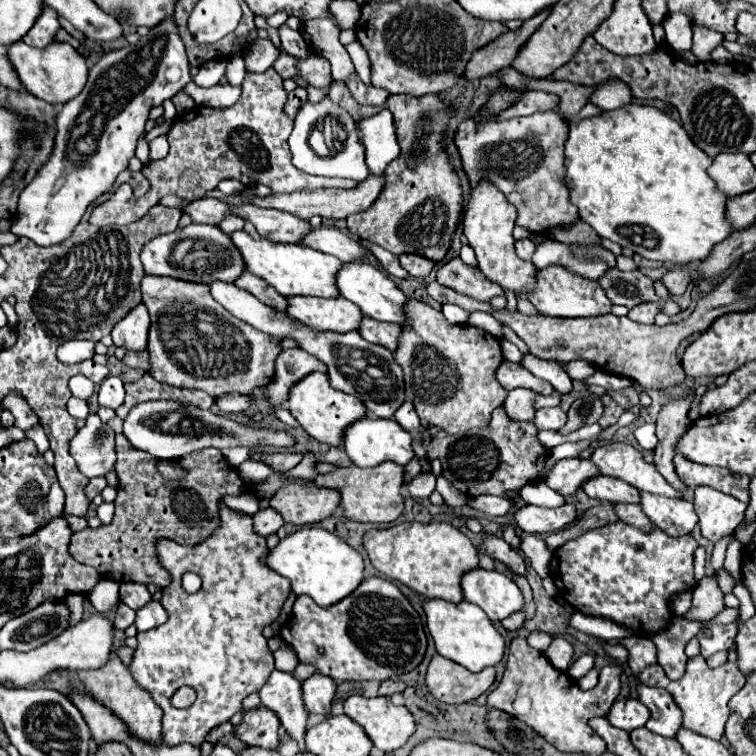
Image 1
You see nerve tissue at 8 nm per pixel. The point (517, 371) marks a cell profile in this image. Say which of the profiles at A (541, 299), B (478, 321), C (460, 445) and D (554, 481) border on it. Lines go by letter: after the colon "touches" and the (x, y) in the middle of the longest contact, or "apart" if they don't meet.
A: apart
B: apart
C: apart
D: apart

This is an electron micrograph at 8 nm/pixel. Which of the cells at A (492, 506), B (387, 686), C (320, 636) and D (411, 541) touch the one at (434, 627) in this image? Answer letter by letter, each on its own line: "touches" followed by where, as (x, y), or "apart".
A: apart
B: apart
C: touches (423, 621)
D: touches (444, 599)

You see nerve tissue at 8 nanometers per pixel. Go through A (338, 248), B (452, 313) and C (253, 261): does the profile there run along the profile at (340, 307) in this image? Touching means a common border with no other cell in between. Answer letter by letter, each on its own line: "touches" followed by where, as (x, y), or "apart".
A: apart
B: apart
C: touches (312, 295)

